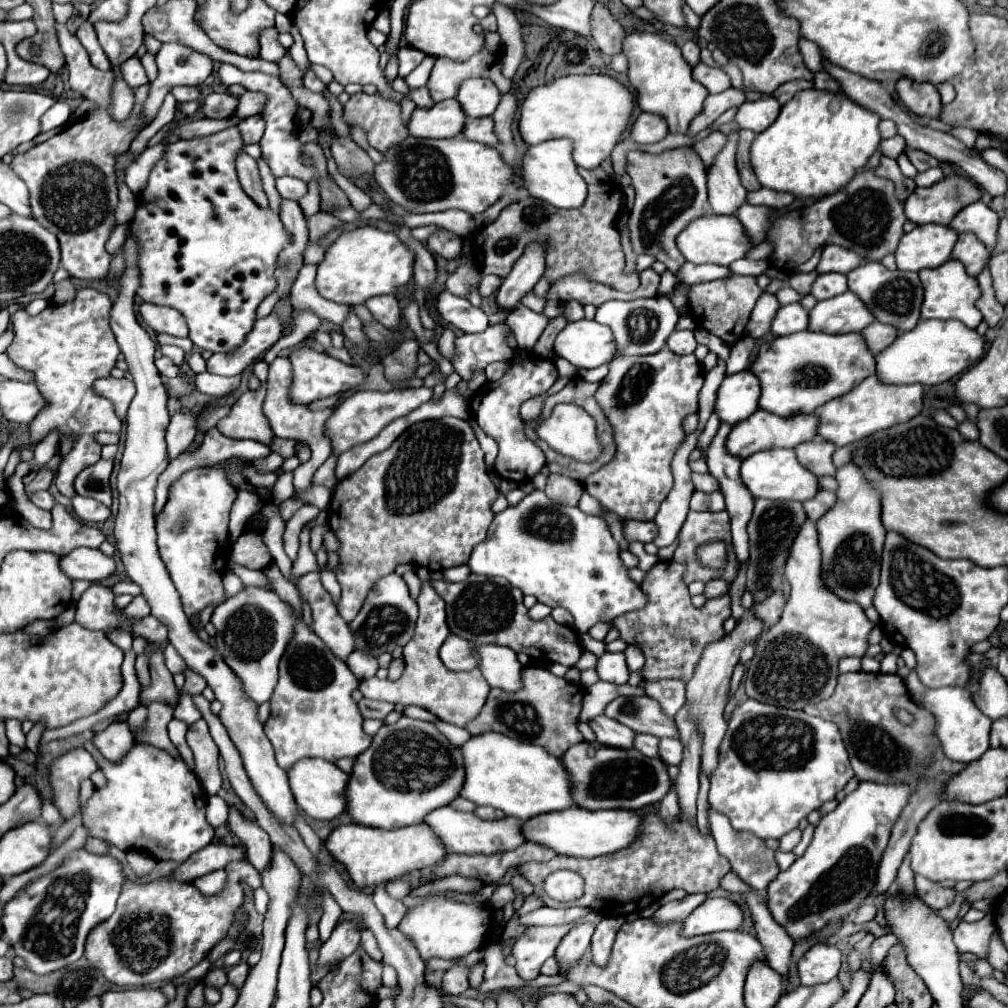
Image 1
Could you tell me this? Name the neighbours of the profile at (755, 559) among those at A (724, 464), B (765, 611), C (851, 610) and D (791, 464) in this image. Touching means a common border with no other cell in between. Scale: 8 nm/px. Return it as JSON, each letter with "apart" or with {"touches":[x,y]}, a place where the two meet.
{"A":{"touches":[747,532]},"B":{"touches":[768,596]},"C":{"touches":[790,549]},"D":{"touches":[779,499]}}

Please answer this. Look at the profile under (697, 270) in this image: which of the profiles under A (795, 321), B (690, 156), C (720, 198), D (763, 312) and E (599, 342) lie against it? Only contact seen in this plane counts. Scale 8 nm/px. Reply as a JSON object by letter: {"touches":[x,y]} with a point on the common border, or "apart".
{"A":"apart","B":{"touches":[679,268]},"C":"apart","D":"apart","E":"apart"}

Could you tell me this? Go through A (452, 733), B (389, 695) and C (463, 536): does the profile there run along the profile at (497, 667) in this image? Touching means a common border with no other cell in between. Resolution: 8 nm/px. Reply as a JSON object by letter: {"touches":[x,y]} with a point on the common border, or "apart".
{"A":"apart","B":{"touches":[484,677]},"C":"apart"}

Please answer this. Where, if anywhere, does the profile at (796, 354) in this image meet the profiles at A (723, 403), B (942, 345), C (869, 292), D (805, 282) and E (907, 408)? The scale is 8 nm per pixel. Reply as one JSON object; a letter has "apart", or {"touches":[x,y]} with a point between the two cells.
{"A":{"touches":[759,386]},"B":{"touches":[874,364]},"C":"apart","D":"apart","E":{"touches":[844,393]}}

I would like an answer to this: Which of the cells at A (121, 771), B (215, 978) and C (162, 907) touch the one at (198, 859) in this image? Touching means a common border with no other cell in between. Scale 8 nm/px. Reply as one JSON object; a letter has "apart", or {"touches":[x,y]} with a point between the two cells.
{"A":{"touches":[195,852]},"B":"apart","C":{"touches":[178,881]}}

